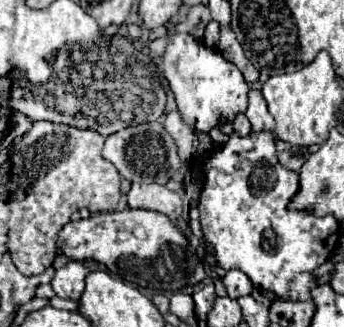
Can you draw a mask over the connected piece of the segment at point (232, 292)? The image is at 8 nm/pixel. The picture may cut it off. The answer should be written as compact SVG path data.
M230 270L226 272L224 276L224 286L228 288L228 296L230 298L240 298L240 296L248 296L252 292L252 284L250 284L250 278L244 274L244 272L238 272L238 270Z

